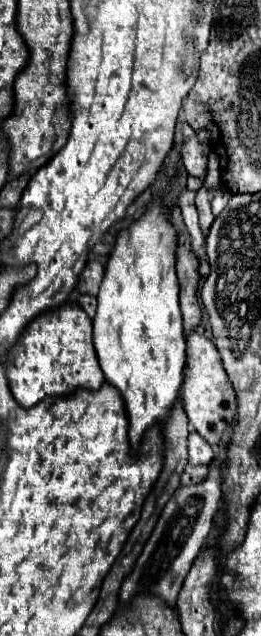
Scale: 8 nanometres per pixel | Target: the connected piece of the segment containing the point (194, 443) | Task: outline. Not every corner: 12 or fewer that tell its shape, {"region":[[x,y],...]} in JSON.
{"region":[[198,432],[188,436],[192,464],[210,464],[210,444]]}

